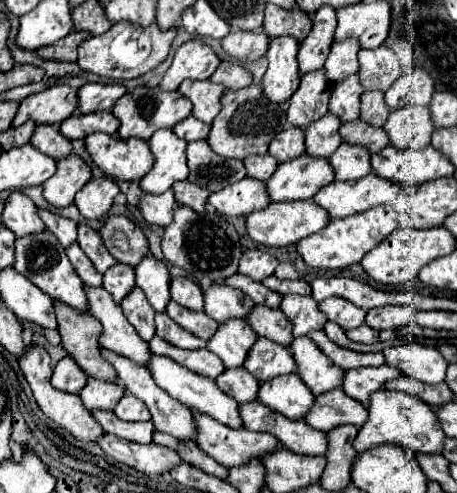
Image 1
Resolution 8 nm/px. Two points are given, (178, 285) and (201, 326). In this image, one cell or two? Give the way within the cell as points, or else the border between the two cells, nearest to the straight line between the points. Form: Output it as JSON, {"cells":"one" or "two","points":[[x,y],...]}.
{"cells":"two","points":[[172,301],[174,301],[174,303],[180,304],[183,308],[187,308],[187,310],[193,312],[204,311]]}

